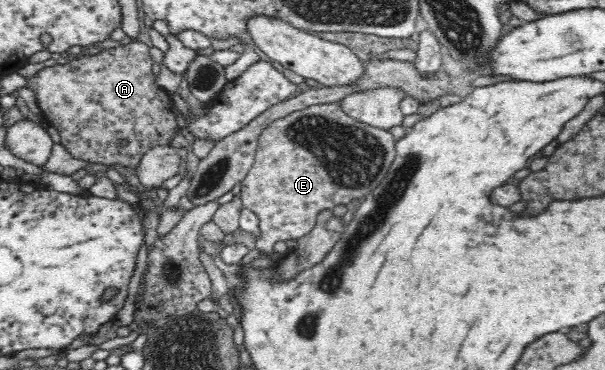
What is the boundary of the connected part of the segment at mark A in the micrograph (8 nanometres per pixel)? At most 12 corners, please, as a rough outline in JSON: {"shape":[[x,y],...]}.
{"shape":[[135,40],[27,79],[74,158],[136,167],[177,128]]}

